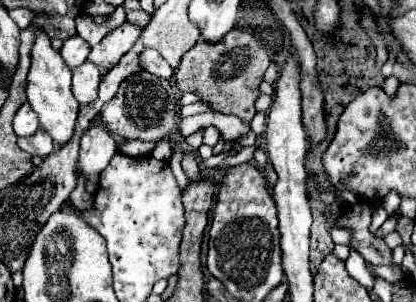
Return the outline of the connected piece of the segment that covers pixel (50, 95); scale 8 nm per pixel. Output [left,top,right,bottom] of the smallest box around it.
[27,29,79,145]

